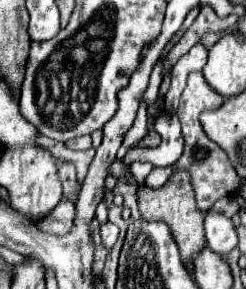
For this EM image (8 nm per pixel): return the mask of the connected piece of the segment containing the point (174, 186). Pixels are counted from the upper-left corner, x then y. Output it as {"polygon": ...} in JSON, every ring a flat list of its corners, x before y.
{"polygon":[[176,169,162,187,152,189,152,187,142,183,142,185,138,185,136,195,138,195,138,209,140,209,144,221,156,221,158,219,158,221,170,223,170,229,172,229,172,235,178,243,180,255,186,261,188,271,192,273,192,259,194,259,194,255,198,255,198,251,204,249,206,239,204,239,204,229,202,229,204,213,196,207,190,173,186,169]]}

